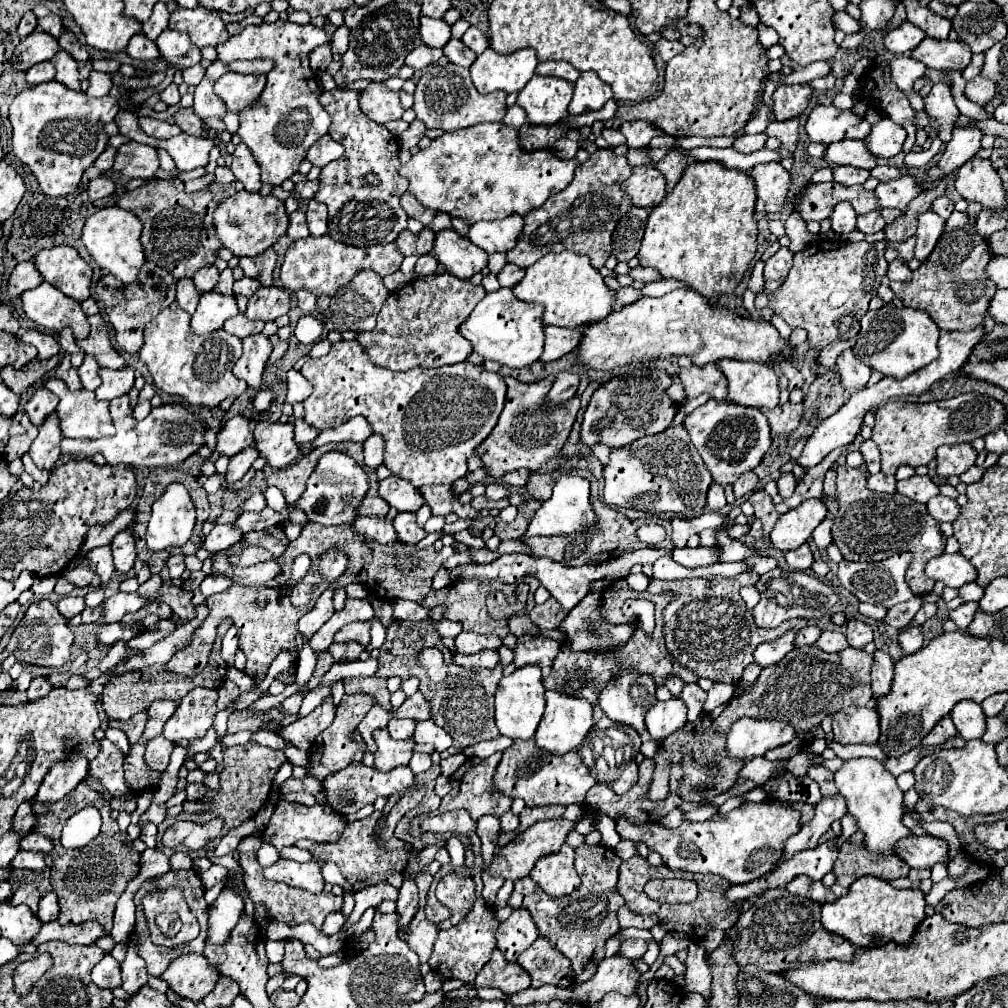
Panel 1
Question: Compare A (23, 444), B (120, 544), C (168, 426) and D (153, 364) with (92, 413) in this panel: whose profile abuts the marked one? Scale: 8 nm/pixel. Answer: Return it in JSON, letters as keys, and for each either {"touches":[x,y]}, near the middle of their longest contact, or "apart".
{"A":"apart","B":"apart","C":{"touches":[98,437]},"D":"apart"}

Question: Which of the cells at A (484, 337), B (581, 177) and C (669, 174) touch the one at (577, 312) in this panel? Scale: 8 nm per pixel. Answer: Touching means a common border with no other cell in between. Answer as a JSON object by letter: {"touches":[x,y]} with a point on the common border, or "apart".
{"A":{"touches":[530,302]},"B":{"touches":[564,250]},"C":"apart"}

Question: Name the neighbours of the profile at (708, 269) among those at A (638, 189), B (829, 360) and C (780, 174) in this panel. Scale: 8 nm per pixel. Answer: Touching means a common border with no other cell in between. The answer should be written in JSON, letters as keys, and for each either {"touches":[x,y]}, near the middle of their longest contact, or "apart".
{"A":{"touches":[661,202]},"B":"apart","C":{"touches":[755,189]}}

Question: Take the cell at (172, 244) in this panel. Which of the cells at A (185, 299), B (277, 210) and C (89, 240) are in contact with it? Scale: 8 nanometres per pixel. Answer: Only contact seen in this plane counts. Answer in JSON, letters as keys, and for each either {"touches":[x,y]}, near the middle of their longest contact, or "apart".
{"A":{"touches":[184,277]},"B":{"touches":[214,224]},"C":{"touches":[142,227]}}

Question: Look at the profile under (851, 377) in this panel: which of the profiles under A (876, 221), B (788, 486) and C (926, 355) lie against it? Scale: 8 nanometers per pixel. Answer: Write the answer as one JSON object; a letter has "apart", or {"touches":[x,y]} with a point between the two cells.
{"A":"apart","B":"apart","C":{"touches":[861,359]}}

